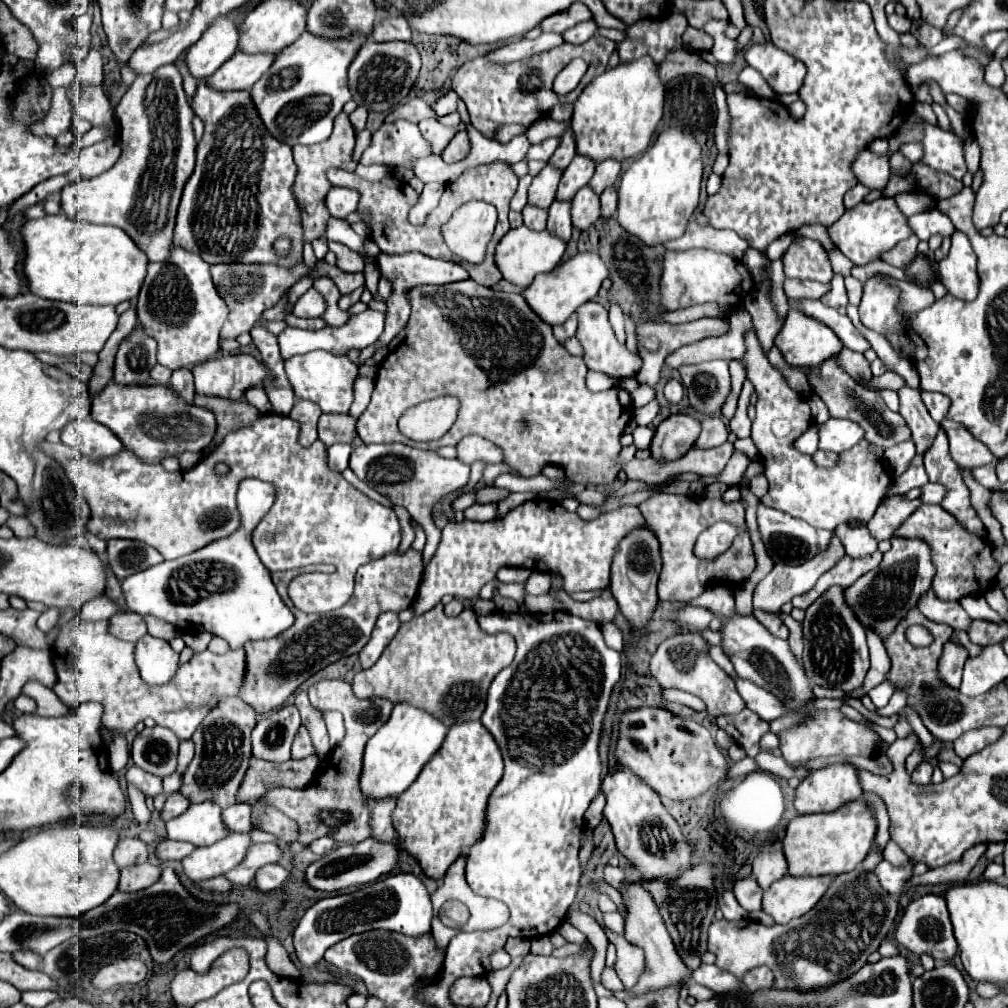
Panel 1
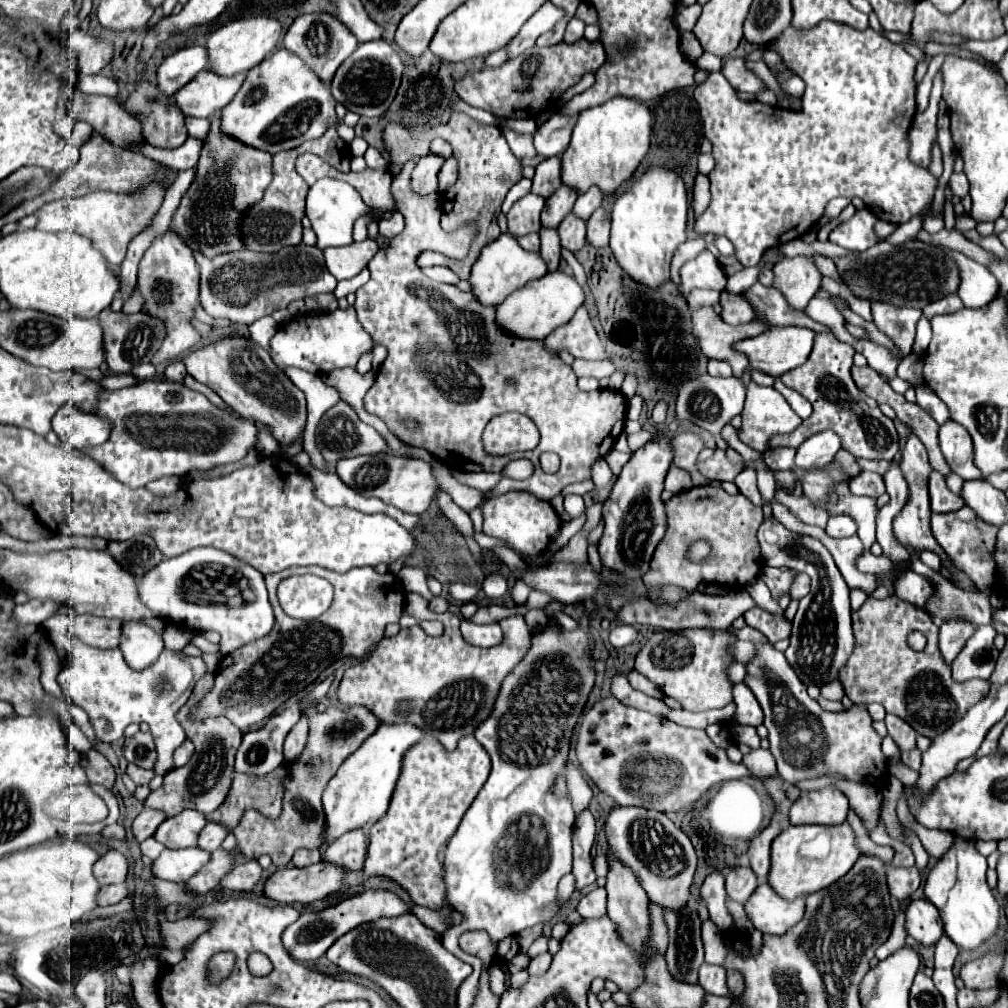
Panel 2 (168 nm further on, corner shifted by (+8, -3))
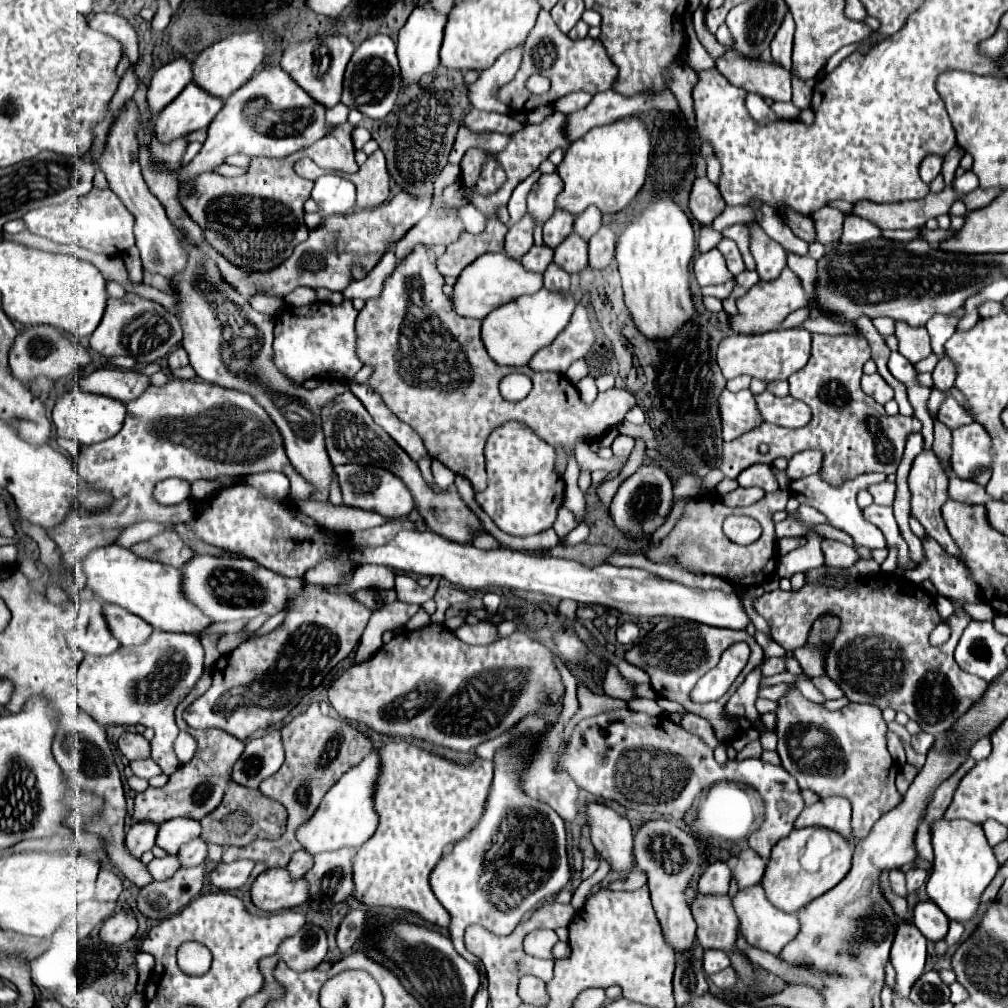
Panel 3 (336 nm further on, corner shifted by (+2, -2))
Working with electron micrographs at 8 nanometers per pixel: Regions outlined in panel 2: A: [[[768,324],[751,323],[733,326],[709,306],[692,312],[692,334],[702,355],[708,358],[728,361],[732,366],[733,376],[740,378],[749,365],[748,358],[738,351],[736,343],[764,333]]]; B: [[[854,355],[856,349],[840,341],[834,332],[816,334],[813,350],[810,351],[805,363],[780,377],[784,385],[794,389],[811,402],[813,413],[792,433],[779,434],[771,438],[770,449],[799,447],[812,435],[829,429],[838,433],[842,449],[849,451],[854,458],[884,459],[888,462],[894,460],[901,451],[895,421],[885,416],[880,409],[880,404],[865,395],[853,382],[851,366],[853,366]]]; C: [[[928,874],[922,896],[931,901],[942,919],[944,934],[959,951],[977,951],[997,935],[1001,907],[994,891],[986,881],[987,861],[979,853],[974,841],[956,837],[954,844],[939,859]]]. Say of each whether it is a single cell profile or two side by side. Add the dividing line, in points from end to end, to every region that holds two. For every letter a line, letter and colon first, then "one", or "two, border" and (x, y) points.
A: one
B: one
C: one

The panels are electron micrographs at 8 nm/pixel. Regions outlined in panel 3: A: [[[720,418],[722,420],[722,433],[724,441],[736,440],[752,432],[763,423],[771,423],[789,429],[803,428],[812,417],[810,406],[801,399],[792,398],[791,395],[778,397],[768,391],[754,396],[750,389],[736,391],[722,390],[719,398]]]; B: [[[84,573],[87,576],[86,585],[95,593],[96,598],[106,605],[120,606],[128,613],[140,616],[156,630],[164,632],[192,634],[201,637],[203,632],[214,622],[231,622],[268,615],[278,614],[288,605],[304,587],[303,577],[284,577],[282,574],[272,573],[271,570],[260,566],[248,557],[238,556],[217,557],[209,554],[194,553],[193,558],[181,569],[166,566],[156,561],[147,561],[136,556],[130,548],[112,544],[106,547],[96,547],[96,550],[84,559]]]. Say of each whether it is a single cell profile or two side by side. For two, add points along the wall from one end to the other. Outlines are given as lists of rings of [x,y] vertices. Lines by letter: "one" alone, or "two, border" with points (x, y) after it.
A: two, border (754, 396), (755, 405), (764, 422)
B: two, border (181, 569), (183, 596), (198, 606), (214, 621)

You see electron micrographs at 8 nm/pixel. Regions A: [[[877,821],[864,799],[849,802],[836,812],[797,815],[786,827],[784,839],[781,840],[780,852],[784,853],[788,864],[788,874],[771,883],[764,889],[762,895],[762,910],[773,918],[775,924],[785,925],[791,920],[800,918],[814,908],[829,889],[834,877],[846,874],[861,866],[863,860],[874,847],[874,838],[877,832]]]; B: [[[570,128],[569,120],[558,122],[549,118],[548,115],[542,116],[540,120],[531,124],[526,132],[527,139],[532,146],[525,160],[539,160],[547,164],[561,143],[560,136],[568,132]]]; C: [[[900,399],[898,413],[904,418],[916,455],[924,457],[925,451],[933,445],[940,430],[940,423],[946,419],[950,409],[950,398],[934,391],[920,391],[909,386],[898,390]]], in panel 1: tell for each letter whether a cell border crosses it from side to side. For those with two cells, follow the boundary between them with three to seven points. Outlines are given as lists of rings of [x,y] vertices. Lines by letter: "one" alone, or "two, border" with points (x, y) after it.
A: two, border (788, 874), (798, 877), (804, 875), (830, 875), (833, 877)
B: two, border (559, 137), (546, 137), (532, 145)
C: two, border (921, 391), (920, 398), (928, 413), (939, 423)

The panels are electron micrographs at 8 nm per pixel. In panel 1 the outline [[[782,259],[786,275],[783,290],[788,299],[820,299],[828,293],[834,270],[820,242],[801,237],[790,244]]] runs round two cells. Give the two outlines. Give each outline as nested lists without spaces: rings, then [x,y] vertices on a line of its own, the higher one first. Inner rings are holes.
[[[801,237],[793,241],[784,252],[783,265],[786,277],[828,284],[833,279],[828,252],[817,240]]]
[[[786,277],[783,282],[783,290],[785,290],[788,299],[812,298],[820,299],[821,296],[828,293],[830,283],[821,284],[816,281],[803,279],[794,279]]]

